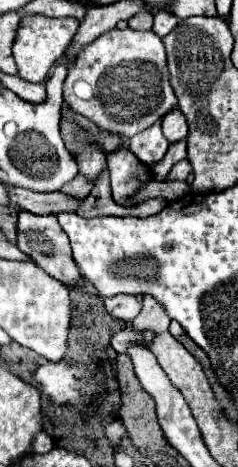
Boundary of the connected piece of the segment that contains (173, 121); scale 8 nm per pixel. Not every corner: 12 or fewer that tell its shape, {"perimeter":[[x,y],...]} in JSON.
{"perimeter":[[172,108],[162,118],[162,134],[168,142],[188,136],[186,116]]}

